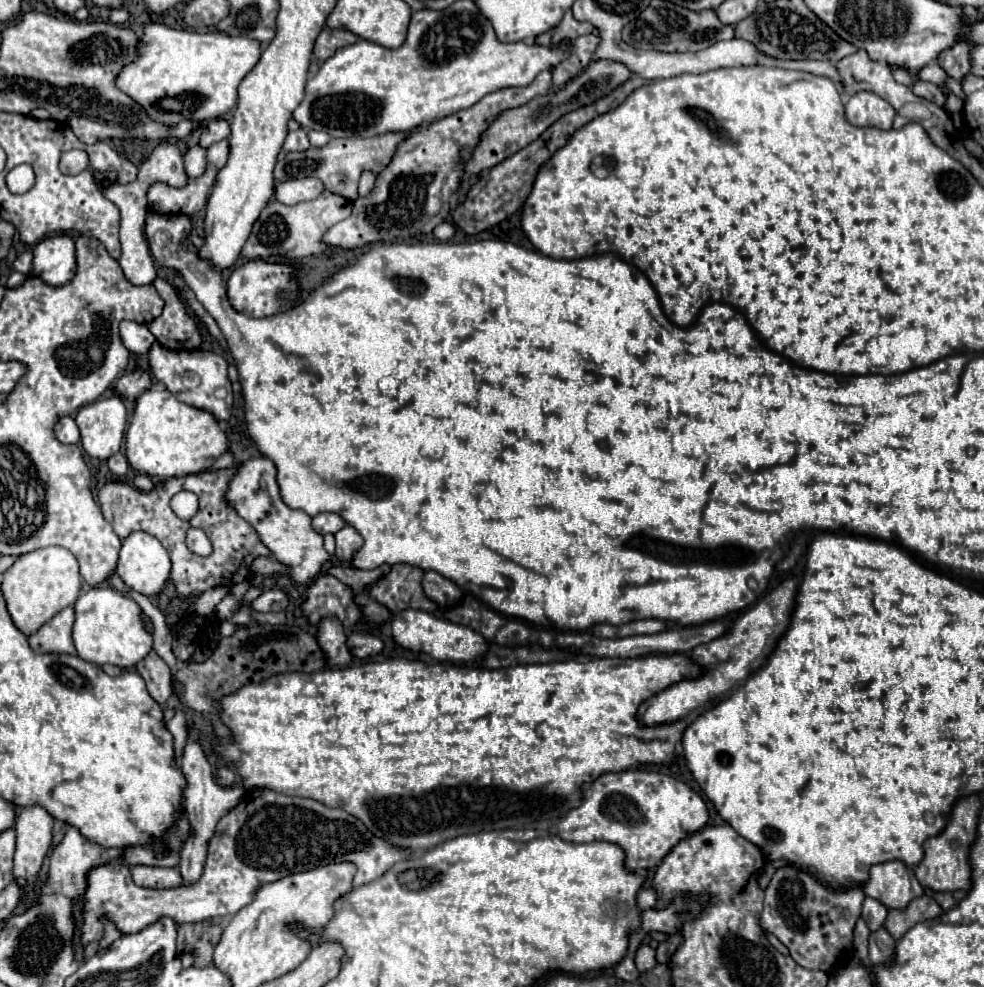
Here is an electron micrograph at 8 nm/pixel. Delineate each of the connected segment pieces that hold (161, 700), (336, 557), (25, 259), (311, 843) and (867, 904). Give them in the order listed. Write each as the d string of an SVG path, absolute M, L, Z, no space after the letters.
M152 651L142 663L136 665L138 673L146 681L150 697L158 703L164 705L168 697L172 695L172 683L170 683L170 669L168 665Z
M344 525L336 535L336 551L334 555L330 557L332 565L338 565L338 563L350 563L356 555L356 551L362 547L362 539L360 539L360 533L348 525Z
M26 249L22 251L16 259L14 259L14 269L24 273L24 275L30 275L32 271L32 249Z
M252 789L252 791L246 791L246 795L240 799L240 803L218 821L214 837L208 843L204 871L196 883L190 883L190 885L182 883L180 887L174 887L174 889L148 889L148 887L136 885L132 881L130 867L126 867L122 863L120 865L110 863L110 865L102 865L102 867L92 869L88 875L88 891L84 895L82 943L88 945L90 941L102 939L102 935L104 935L102 923L98 921L100 913L106 913L122 933L138 933L162 917L170 917L178 925L180 923L200 923L200 921L218 919L224 915L238 913L242 907L246 907L248 903L254 901L254 897L262 885L278 881L278 879L294 875L294 873L300 873L300 871L310 871L310 869L330 865L330 863L352 863L352 865L356 865L356 875L352 879L352 885L358 887L358 885L364 885L372 879L378 879L380 875L384 875L384 871L388 871L388 867L392 867L394 863L398 863L410 855L412 855L410 849L394 847L392 843L384 841L382 837L376 837L372 831L366 829L366 825L360 819L352 817L344 809L324 807L322 803L318 803L314 799L288 797L288 795L282 795L276 791L268 791L268 789Z
M866 897L866 899L864 899L862 917L866 919L870 931L876 931L876 927L882 927L886 915L888 915L888 909L886 909L880 901L876 901L876 899L872 899L872 897Z

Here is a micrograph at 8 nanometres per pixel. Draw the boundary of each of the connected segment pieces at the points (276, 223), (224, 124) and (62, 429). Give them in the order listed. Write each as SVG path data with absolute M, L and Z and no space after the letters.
M324 191L320 197L316 197L312 201L304 201L298 205L290 205L290 207L272 199L264 207L260 217L256 219L252 233L242 249L242 257L268 259L268 257L282 255L288 259L300 259L300 257L308 257L308 255L318 255L328 249L328 247L324 247L324 243L320 243L320 235L324 235L324 231L328 227L346 219L350 213L352 213L352 203L330 191Z
M214 119L206 125L202 137L200 137L200 145L202 147L210 147L216 141L222 141L230 135L230 123L226 119Z
M62 417L56 421L54 425L54 433L56 433L56 439L60 443L78 443L80 441L80 431L78 431L78 425L74 421L74 417Z

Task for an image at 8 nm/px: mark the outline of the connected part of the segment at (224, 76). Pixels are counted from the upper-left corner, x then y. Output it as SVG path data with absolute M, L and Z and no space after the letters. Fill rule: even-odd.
M160 23L144 25L136 51L138 57L118 73L116 87L144 107L152 121L170 127L178 123L178 113L160 107L164 97L190 95L194 101L194 111L188 115L190 121L210 121L220 117L236 105L238 85L252 71L262 53L260 45L248 37L230 37L220 31L178 31Z

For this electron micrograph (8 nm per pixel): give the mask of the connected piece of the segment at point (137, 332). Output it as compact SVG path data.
M134 321L120 323L120 339L130 353L148 353L148 347L154 343L154 335L148 331L146 325Z

